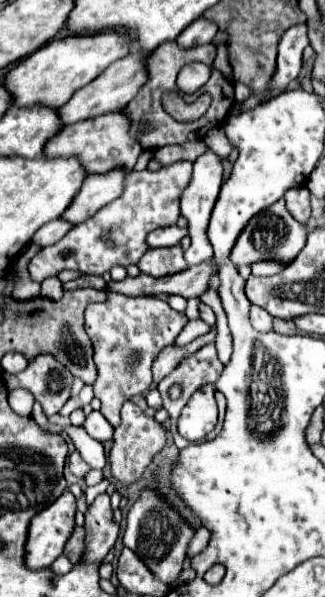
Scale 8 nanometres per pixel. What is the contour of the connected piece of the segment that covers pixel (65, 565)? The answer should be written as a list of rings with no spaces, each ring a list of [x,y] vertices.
[[[62,554],[62,556],[58,556],[58,558],[52,562],[50,570],[54,570],[54,572],[56,572],[56,576],[66,574],[66,572],[70,572],[70,570],[72,570],[72,562]]]

